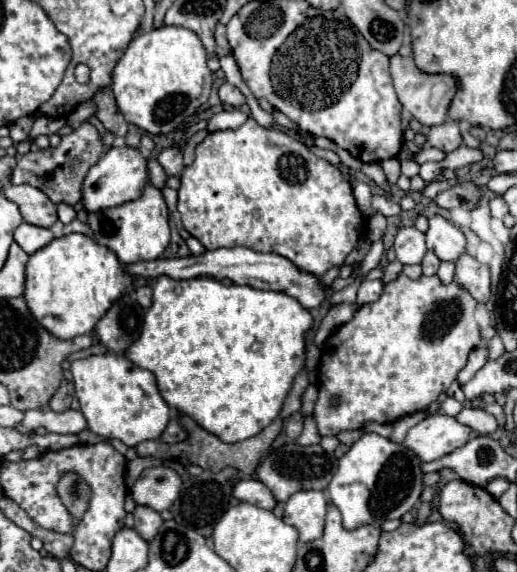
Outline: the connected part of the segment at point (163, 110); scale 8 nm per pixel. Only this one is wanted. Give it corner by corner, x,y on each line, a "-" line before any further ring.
159,27
135,35
135,39
125,49
123,57
117,61
111,81
117,107
123,113
125,121
141,127
151,135
173,133
175,129
183,127
185,121
193,117
195,111
209,99
211,85
213,85
213,73
207,67
205,47
193,31
183,27

